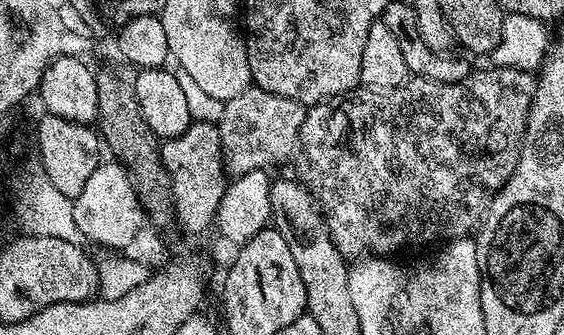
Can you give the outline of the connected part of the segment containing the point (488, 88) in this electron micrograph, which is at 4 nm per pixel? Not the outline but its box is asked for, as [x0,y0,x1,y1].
[297,66,536,258]

